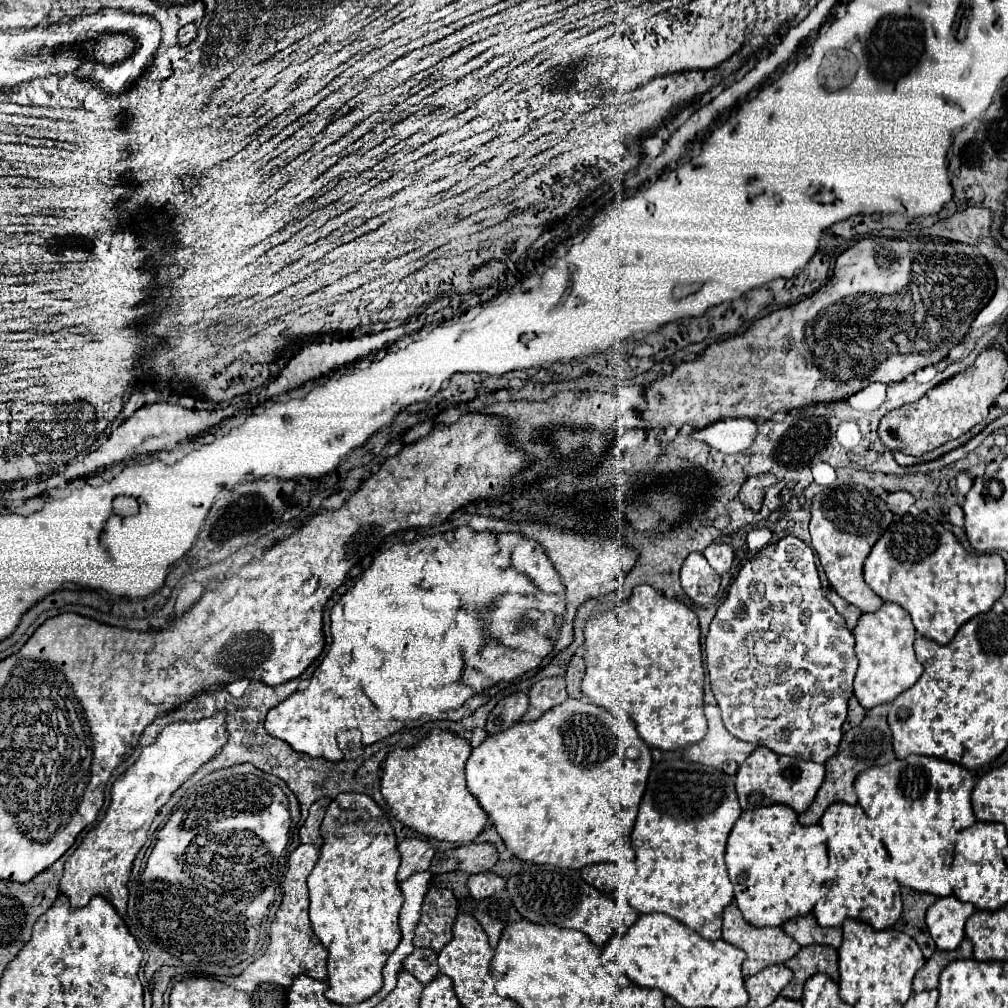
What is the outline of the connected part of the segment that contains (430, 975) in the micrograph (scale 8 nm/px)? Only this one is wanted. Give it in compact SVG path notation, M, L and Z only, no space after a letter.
M426 947L414 949L412 955L408 955L402 963L404 971L412 973L420 983L430 983L438 975L438 965L436 965L436 953Z

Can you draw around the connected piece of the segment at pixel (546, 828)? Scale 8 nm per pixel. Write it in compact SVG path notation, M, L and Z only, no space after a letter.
M568 697L538 721L520 721L506 731L488 735L472 749L466 763L466 781L468 791L488 813L492 827L514 857L528 863L582 869L592 863L626 863L634 859L630 833L651 768L651 749L640 739L632 719L612 715L584 699Z

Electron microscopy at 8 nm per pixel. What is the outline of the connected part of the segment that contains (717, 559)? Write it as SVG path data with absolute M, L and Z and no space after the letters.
M714 543L714 545L706 547L704 557L708 559L710 567L712 567L718 575L724 575L724 573L728 573L730 567L732 567L734 551L732 551L732 547L726 545L726 543Z

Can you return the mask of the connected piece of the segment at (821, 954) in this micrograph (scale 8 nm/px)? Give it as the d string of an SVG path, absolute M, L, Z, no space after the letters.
M808 945L798 951L796 957L788 959L786 965L794 971L792 981L782 989L782 997L800 999L806 979L816 973L830 975L838 983L838 951L828 945Z

